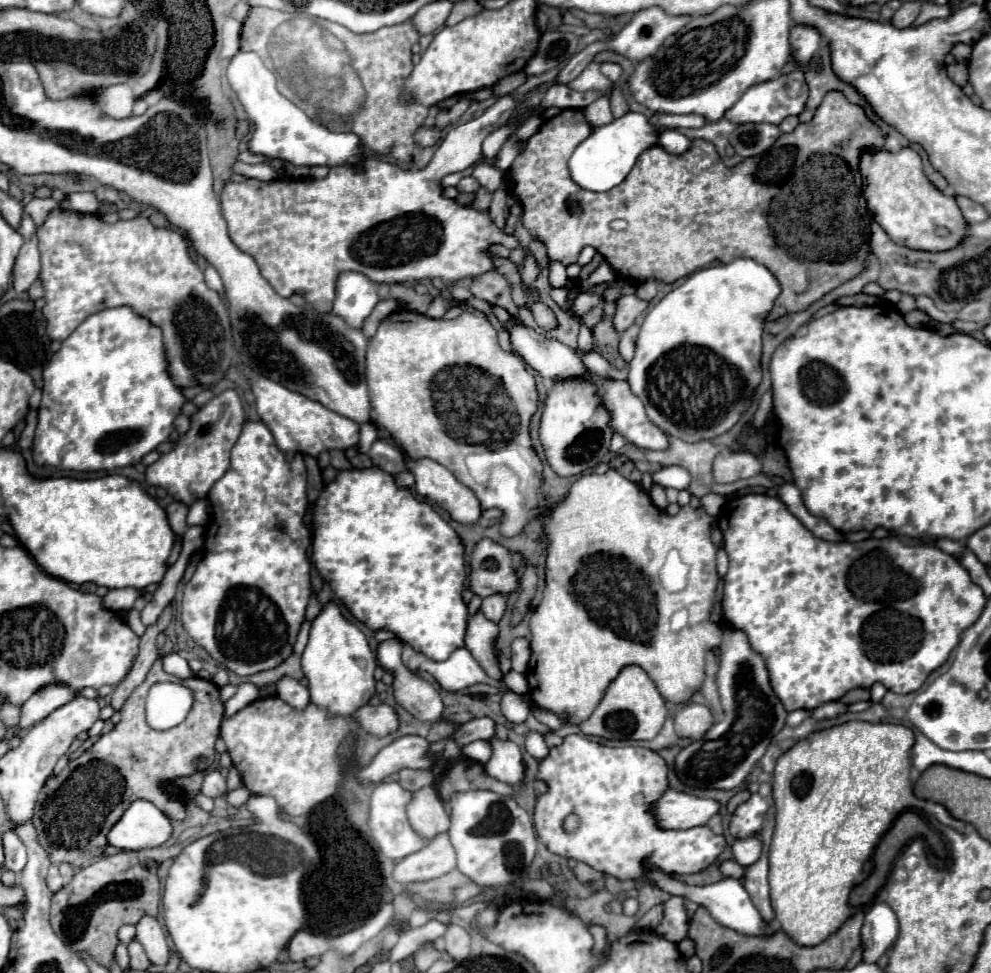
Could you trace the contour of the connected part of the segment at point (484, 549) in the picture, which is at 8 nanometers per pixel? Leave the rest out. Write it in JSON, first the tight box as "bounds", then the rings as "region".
{"bounds":[470,539,516,597],"region":[[[482,539],[470,555],[470,591],[478,597],[494,593],[512,593],[516,573],[512,571],[512,555],[502,545]]]}

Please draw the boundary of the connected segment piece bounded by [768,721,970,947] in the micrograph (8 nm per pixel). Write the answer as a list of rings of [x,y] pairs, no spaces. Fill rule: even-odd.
[[[848,721],[830,729],[816,731],[796,741],[776,759],[772,773],[774,801],[774,835],[768,851],[770,861],[770,903],[780,929],[798,945],[814,947],[826,941],[840,925],[850,919],[856,909],[844,903],[852,887],[862,879],[862,867],[872,855],[880,837],[890,823],[906,809],[918,809],[934,815],[942,825],[968,833],[970,825],[950,817],[950,813],[932,801],[922,801],[912,793],[910,783],[910,751],[914,747],[914,731],[904,725]]]

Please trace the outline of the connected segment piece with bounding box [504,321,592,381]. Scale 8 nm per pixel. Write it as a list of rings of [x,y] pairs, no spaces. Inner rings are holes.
[[[516,321],[504,329],[510,333],[514,351],[544,379],[558,381],[568,377],[592,377],[584,367],[580,355],[568,345],[544,337],[542,333],[526,327],[522,321]]]

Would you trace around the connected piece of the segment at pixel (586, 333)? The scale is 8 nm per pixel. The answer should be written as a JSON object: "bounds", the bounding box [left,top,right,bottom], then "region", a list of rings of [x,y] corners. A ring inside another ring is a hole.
{"bounds":[578,323,594,353],"region":[[[584,323],[580,325],[578,347],[580,347],[582,353],[590,353],[590,351],[594,351],[594,339],[592,339],[592,333],[590,333],[590,329],[588,329]]]}

